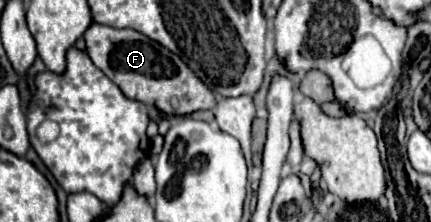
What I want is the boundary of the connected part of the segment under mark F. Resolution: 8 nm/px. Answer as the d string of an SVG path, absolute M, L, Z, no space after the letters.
M92 24L86 34L86 50L96 68L100 68L128 98L140 100L144 104L154 104L164 114L186 116L196 110L212 110L214 96L212 92L194 76L194 72L164 46L156 44L148 36L124 28L112 28L102 24Z

